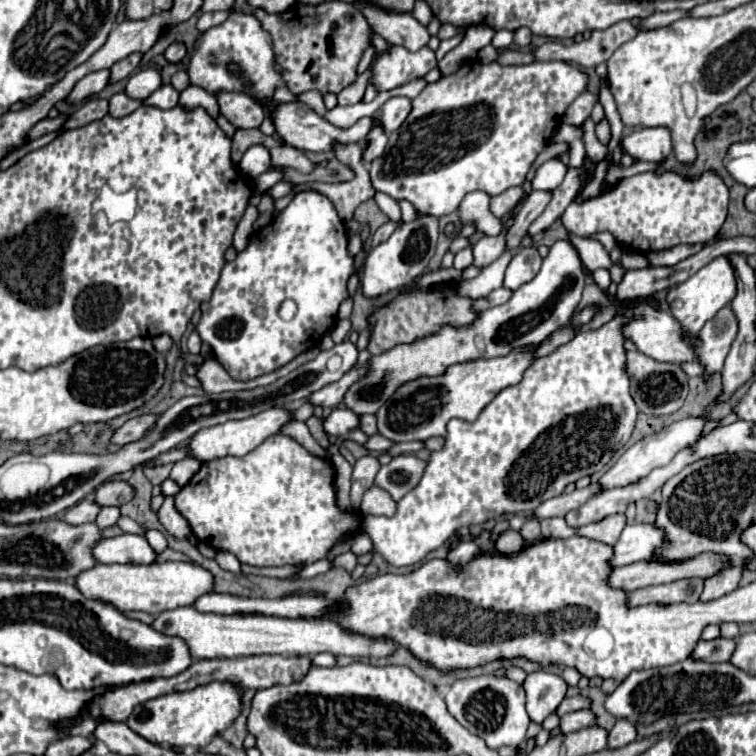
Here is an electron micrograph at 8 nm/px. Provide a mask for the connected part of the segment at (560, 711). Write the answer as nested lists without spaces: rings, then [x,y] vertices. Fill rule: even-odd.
[[[576,695],[576,697],[564,697],[564,701],[558,705],[558,709],[556,709],[556,715],[558,717],[562,717],[562,715],[566,715],[566,713],[570,713],[570,711],[578,711],[578,709],[588,709],[590,707],[590,701],[586,699],[586,697],[582,697],[582,695]]]

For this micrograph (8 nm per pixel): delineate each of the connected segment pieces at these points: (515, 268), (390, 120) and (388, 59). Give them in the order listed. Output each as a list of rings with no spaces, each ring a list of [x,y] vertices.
[[[526,247],[520,253],[516,253],[506,269],[504,277],[504,287],[510,291],[516,291],[524,283],[532,281],[534,275],[538,273],[538,267],[542,265],[542,257],[538,255],[536,247]]]
[[[392,97],[392,99],[388,99],[382,105],[380,121],[382,121],[384,129],[388,133],[392,133],[392,131],[396,131],[404,123],[408,113],[410,113],[410,99],[406,99],[406,97]]]
[[[390,45],[388,51],[378,53],[370,63],[370,83],[376,91],[390,91],[406,85],[412,79],[424,77],[436,67],[436,55],[430,47],[408,51],[400,45]]]

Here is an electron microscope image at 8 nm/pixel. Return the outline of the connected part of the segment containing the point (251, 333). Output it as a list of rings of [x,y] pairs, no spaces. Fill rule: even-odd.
[[[302,191],[290,201],[286,209],[282,209],[272,219],[272,223],[268,223],[264,229],[250,237],[248,247],[240,251],[234,261],[228,261],[224,265],[222,277],[214,289],[212,299],[200,305],[202,319],[196,331],[202,341],[212,347],[216,359],[234,379],[248,381],[276,371],[278,367],[292,361],[296,355],[304,353],[318,341],[320,335],[332,329],[338,315],[338,307],[348,297],[348,277],[354,273],[354,259],[348,255],[346,245],[346,225],[338,217],[332,201],[316,191]],[[284,299],[294,299],[298,307],[296,315],[290,321],[278,317],[278,307]],[[262,303],[262,315],[258,315],[256,309]]]

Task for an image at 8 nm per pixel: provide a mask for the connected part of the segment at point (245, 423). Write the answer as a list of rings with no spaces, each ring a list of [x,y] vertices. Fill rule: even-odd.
[[[262,411],[262,415],[252,415],[250,419],[240,419],[238,423],[222,423],[222,427],[204,427],[196,431],[188,443],[188,455],[200,463],[208,463],[226,455],[242,457],[258,447],[270,435],[276,435],[284,423],[292,419],[290,411]]]

